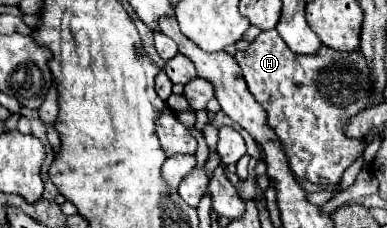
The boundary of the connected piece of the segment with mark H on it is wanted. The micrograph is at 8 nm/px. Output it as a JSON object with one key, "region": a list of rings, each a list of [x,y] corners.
{"region":[[[267,30],[267,32],[261,32],[255,38],[255,42],[249,44],[247,50],[237,52],[233,58],[241,66],[251,94],[265,108],[269,126],[281,138],[281,144],[285,148],[285,154],[289,158],[289,168],[293,170],[293,174],[313,184],[337,186],[341,182],[343,172],[351,166],[351,162],[359,156],[363,148],[361,140],[349,140],[343,134],[345,122],[357,112],[365,110],[369,102],[371,76],[369,76],[367,60],[363,58],[363,54],[351,52],[351,54],[341,56],[339,52],[333,52],[323,46],[321,52],[315,56],[301,56],[289,50],[289,46],[279,38],[277,30]]]}

